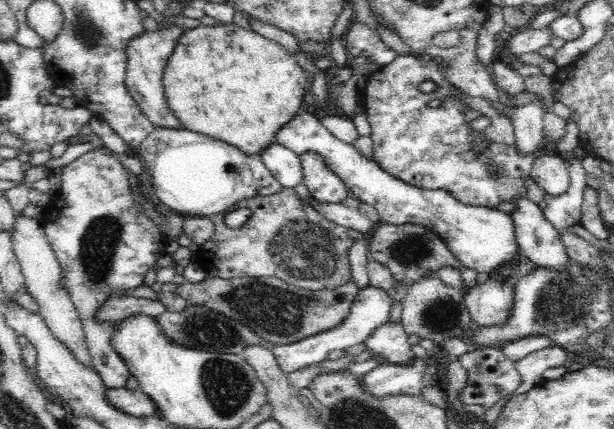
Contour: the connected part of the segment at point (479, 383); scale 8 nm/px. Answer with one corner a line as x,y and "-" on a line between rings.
480,347
457,357
466,369
466,387
460,391
460,400
468,405
482,405
485,409
496,405
502,397
516,391
521,383
521,375
515,368
515,361
510,360
502,353
502,347

